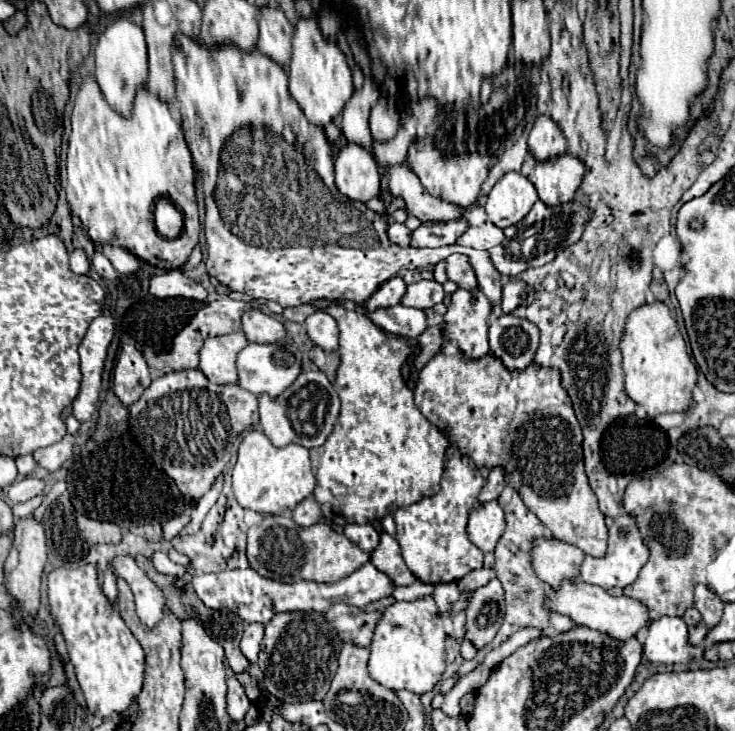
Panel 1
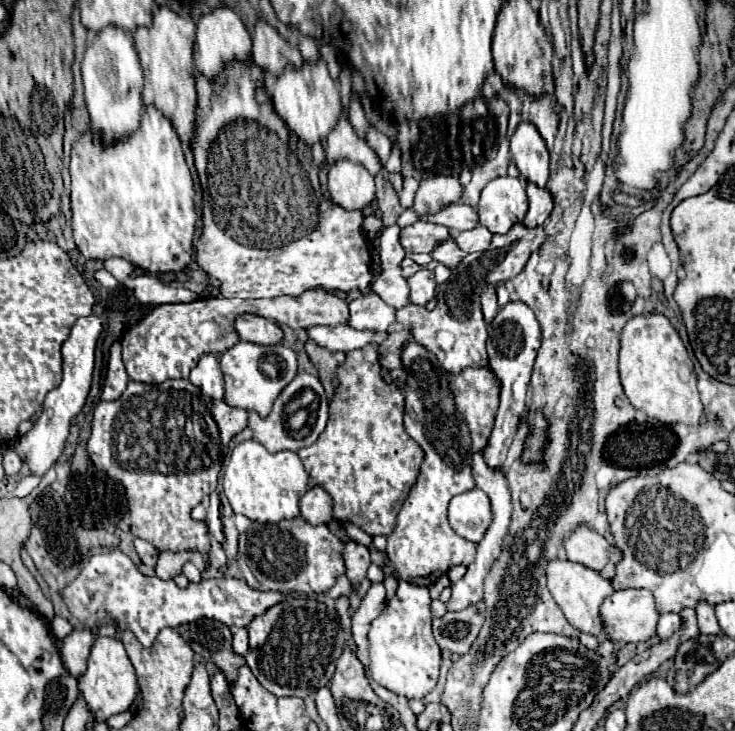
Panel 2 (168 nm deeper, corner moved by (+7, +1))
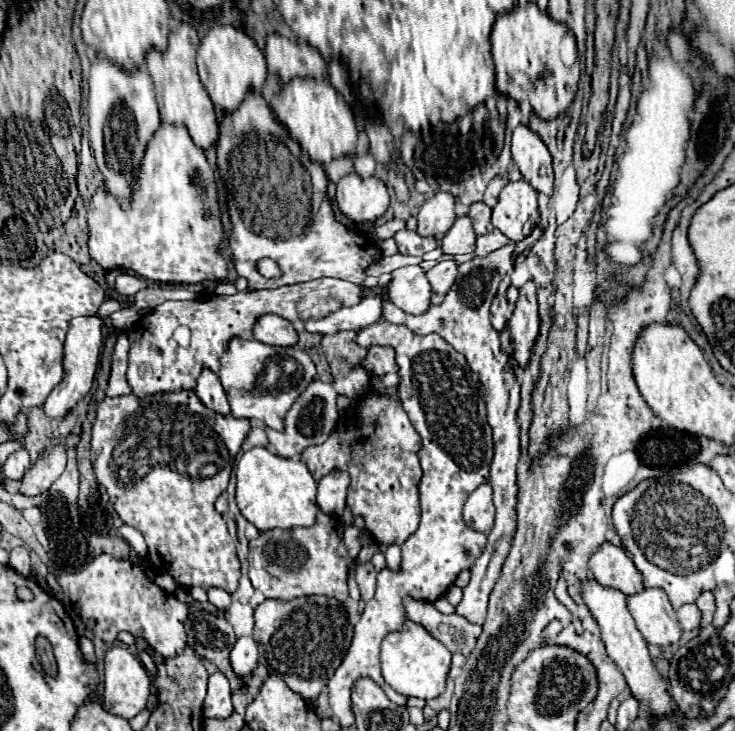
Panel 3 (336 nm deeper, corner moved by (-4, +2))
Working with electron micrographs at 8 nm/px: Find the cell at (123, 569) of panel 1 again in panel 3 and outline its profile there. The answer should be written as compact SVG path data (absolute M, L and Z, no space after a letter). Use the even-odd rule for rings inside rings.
M110 555L96 557L86 569L78 573L62 573L58 577L60 587L70 597L82 617L96 619L96 635L106 643L116 641L120 631L130 631L134 637L144 637L148 645L162 657L178 655L186 645L184 621L192 611L204 611L216 617L226 617L224 609L218 609L210 601L182 603L174 593L166 593L154 581L144 577L140 565Z

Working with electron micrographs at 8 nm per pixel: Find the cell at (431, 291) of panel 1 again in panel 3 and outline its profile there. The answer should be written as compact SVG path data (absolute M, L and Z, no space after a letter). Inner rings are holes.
M446 259L446 261L438 261L436 267L432 267L426 277L432 285L432 291L438 295L446 295L450 291L450 287L454 285L454 279L458 275L458 267L454 259Z

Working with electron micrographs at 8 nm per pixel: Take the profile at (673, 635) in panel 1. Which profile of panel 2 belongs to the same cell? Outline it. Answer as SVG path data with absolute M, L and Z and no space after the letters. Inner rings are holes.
M673 612L661 614L659 626L657 626L657 636L659 636L661 640L667 640L669 636L673 636L673 632L675 632L679 626L681 626L681 616L679 616L679 614L673 614Z

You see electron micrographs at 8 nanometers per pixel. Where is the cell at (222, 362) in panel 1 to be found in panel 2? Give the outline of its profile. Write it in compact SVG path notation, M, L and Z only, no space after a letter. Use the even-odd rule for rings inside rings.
M203 356L197 364L197 368L191 370L189 382L213 400L223 398L223 376L221 376L221 368L219 368L215 356Z

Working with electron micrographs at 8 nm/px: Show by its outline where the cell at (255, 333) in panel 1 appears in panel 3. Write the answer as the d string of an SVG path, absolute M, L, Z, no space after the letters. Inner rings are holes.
M262 315L254 323L254 339L266 343L266 345L296 345L298 335L290 321L278 317L278 315Z

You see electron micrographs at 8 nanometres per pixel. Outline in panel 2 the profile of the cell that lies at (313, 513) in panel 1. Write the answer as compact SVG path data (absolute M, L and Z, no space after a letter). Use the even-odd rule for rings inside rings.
M323 486L309 488L299 502L301 516L309 520L309 524L329 524L333 520L333 502L329 492Z

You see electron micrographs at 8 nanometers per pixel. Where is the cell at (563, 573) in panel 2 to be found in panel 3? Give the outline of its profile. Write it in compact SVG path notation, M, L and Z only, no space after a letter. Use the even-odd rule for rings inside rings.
M586 579L582 583L582 599L600 627L600 635L602 635L602 641L606 645L608 657L624 673L626 683L632 689L634 697L644 703L644 713L646 715L670 713L672 711L672 707L670 707L672 699L666 693L666 683L662 681L660 673L652 665L652 659L648 655L648 645L646 645L644 637L640 635L640 631L638 631L638 627L636 627L636 623L634 623L634 619L626 607L626 595L620 589L604 587L604 585L596 583L596 579Z

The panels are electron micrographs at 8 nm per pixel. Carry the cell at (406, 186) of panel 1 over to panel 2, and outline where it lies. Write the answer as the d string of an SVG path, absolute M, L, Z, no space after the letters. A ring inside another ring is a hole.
M449 204L443 210L439 210L433 216L423 216L425 220L433 222L433 224L443 224L453 232L463 232L463 230L471 230L477 226L477 210L473 206L467 204Z

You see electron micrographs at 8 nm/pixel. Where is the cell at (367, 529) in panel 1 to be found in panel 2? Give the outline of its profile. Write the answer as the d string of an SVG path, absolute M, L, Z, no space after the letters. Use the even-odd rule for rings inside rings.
M349 540L345 544L345 552L343 552L343 560L345 560L345 576L349 578L349 582L353 582L353 594L351 594L351 606L357 608L359 606L359 596L357 596L357 588L361 586L361 582L365 580L365 572L371 564L369 558L369 550L365 546L355 544L353 540Z

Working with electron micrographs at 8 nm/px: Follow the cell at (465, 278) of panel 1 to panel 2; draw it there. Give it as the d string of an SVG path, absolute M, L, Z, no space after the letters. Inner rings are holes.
M449 236L447 240L443 240L443 242L439 242L437 244L437 248L431 252L431 256L433 256L433 260L437 260L437 262L441 262L441 264L445 264L447 268L457 268L457 264L463 260L463 256L465 256L465 252L457 246L457 242Z

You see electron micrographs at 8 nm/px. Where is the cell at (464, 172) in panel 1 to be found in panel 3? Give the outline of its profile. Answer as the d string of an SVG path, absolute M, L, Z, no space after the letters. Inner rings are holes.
M438 191L420 207L416 231L424 237L432 235L442 239L446 231L452 227L452 223L456 221L454 205L456 205L456 197L450 191Z

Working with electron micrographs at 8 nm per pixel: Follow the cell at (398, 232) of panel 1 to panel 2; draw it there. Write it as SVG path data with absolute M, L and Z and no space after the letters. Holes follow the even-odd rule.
M389 226L379 236L381 276L373 280L371 292L377 292L389 306L403 308L409 304L409 286L401 276L401 260L405 252L399 244L399 226Z

